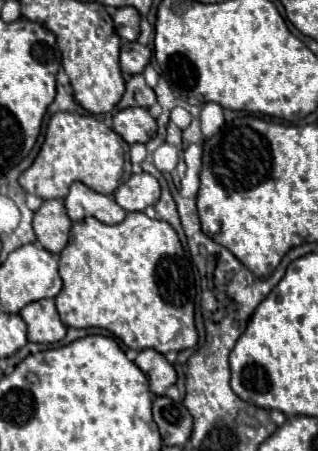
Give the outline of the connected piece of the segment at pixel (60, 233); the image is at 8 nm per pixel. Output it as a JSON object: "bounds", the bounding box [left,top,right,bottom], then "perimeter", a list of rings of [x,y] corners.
{"bounds":[32,199,72,253],"perimeter":[[[62,199],[44,201],[42,207],[34,213],[32,227],[36,239],[44,249],[48,249],[50,253],[60,253],[68,243],[72,227],[72,221],[68,219],[64,209],[64,201]]]}

